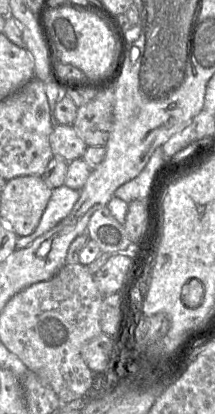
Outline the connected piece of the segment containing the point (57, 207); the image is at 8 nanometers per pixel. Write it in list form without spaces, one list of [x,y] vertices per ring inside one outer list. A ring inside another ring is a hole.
[[[65,184],[52,189],[47,207],[36,230],[28,236],[18,236],[16,249],[28,247],[35,239],[54,228],[67,217],[80,197],[80,190],[67,187]]]

